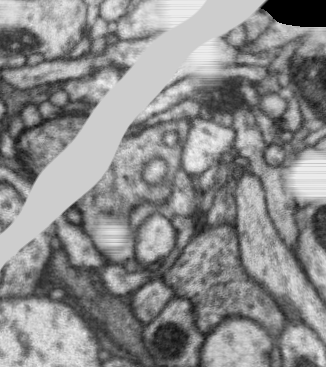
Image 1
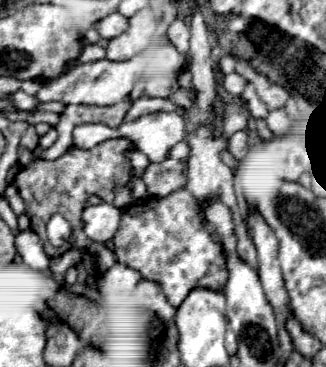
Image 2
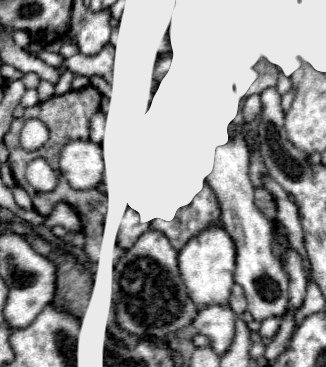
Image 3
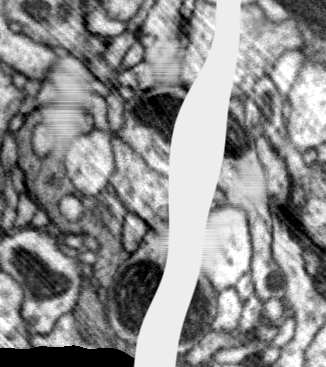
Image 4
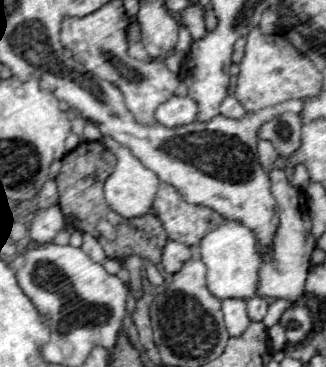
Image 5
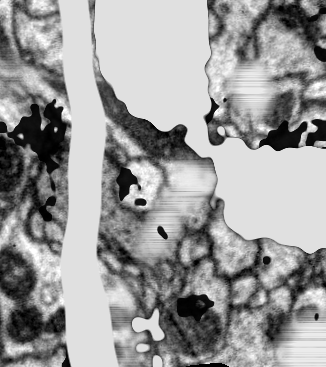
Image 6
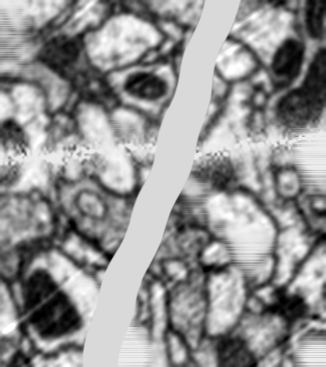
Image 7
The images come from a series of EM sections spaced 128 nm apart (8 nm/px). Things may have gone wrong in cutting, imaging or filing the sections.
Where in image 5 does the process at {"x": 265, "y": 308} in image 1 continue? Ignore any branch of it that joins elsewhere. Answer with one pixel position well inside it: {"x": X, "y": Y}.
{"x": 187, "y": 223}

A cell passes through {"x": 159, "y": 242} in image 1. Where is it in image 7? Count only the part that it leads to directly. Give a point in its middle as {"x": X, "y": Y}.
{"x": 117, "y": 174}

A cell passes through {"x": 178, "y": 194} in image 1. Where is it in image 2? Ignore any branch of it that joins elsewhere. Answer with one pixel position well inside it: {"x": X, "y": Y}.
{"x": 140, "y": 161}

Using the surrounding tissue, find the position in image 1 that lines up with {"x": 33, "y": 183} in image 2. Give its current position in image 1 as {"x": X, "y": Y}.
{"x": 42, "y": 155}

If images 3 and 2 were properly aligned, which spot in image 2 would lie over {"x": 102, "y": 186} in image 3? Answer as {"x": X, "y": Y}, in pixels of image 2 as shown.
{"x": 112, "y": 241}

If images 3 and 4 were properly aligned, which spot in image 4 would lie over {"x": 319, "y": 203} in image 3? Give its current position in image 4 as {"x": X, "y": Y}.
{"x": 319, "y": 197}

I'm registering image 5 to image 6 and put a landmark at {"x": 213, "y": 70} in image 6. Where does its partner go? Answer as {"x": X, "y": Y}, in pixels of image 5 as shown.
{"x": 211, "y": 80}

